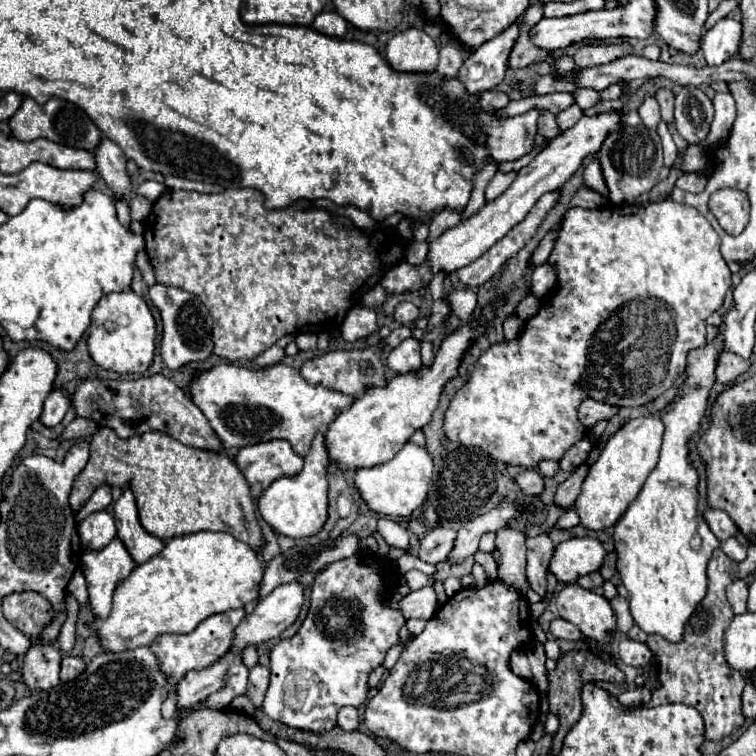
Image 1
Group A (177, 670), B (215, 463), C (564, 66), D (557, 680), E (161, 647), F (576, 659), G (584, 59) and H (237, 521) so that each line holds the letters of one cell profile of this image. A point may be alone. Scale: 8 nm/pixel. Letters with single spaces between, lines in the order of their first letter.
A E
B H
C
D F
G

